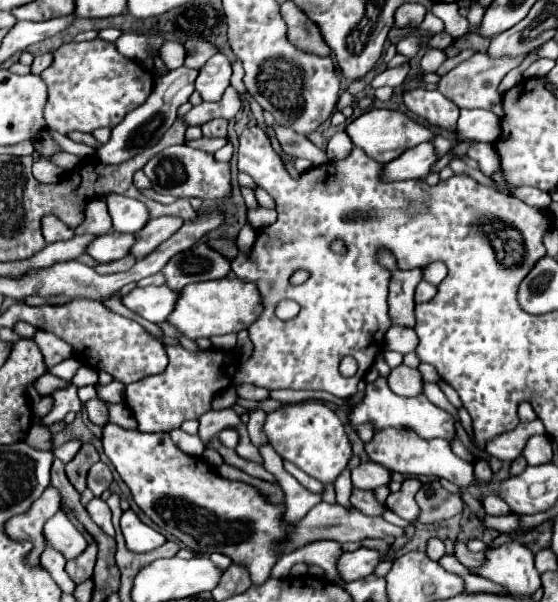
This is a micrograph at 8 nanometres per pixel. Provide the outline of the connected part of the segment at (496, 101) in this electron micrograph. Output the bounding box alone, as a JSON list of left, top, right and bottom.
[438,53,524,117]

